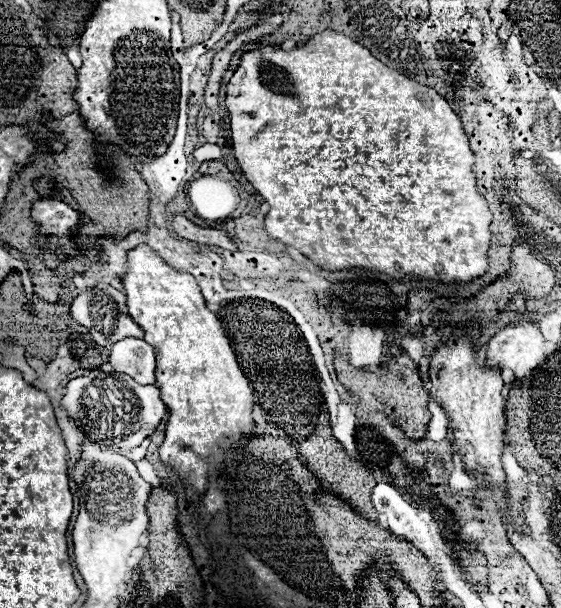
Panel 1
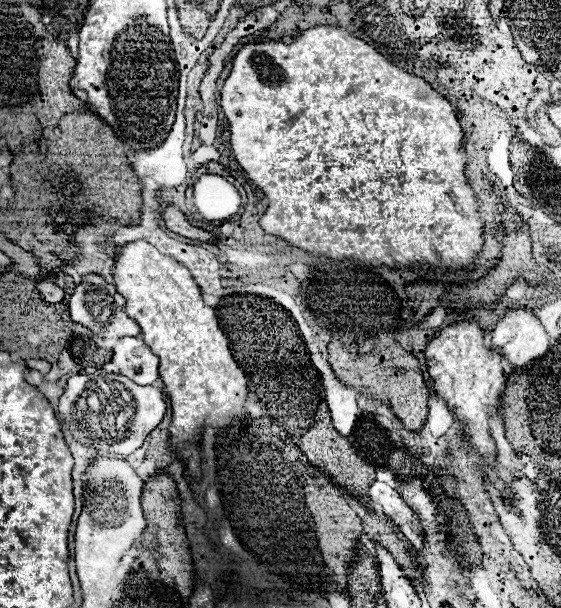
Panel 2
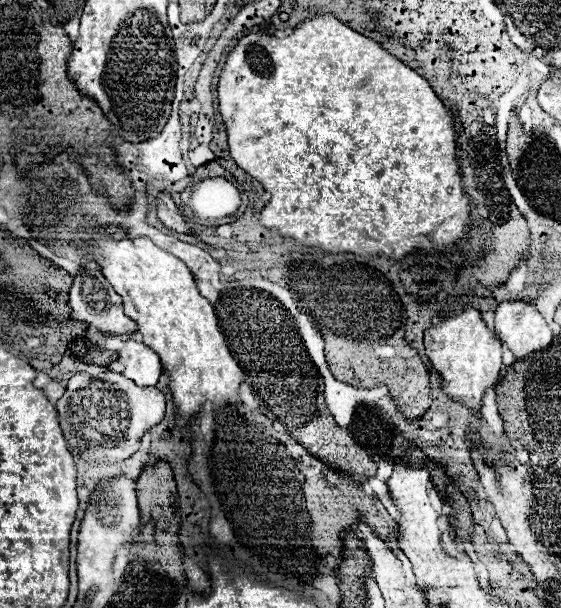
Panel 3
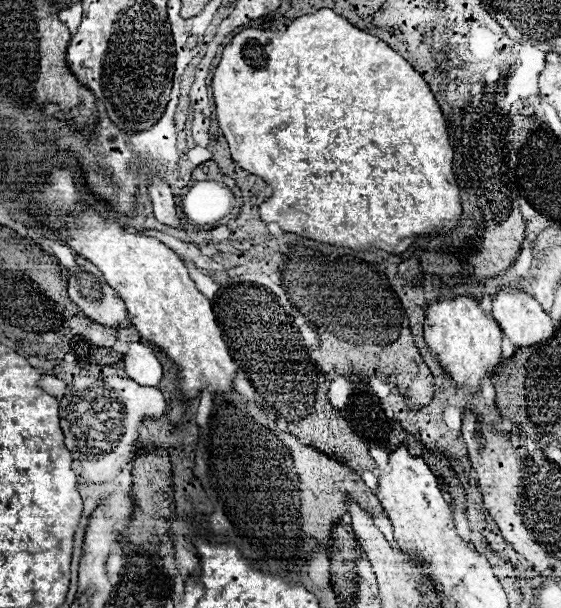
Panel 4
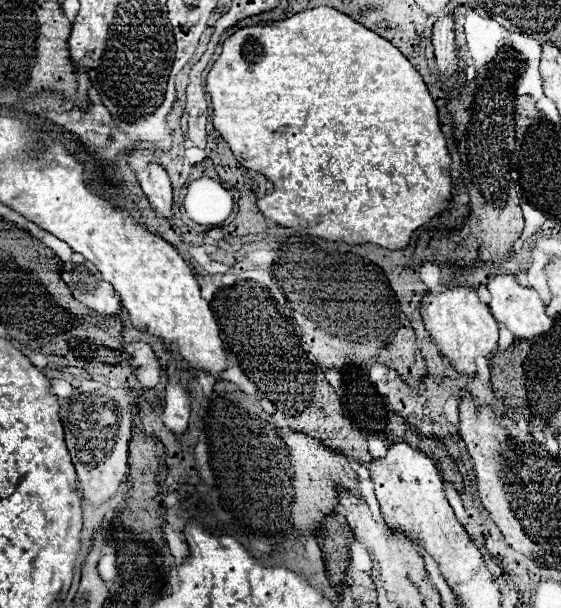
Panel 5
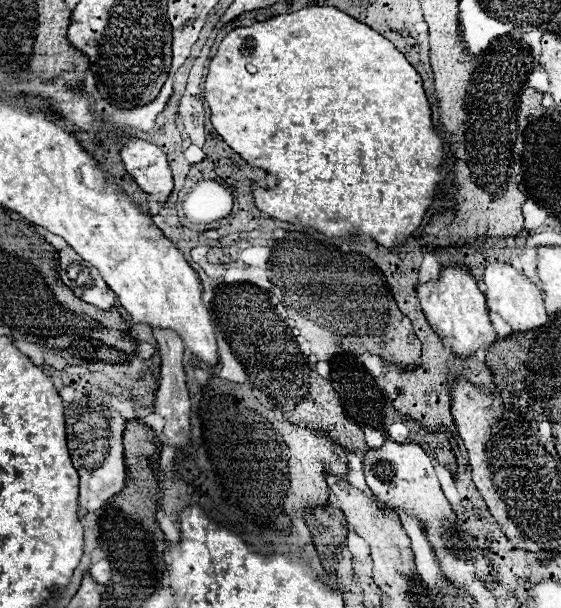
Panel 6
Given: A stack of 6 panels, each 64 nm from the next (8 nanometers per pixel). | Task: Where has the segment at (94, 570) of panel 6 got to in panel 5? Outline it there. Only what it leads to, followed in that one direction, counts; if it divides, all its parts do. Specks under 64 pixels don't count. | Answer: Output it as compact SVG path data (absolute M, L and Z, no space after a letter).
M106 554L98 560L98 574L104 582L114 580L116 576L116 556L114 554Z

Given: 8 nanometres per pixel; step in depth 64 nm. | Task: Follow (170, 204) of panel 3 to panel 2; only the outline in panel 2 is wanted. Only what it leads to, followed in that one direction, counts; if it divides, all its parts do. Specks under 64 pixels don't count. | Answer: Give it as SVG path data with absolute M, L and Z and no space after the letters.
M168 204L168 206L164 208L162 218L164 218L166 226L168 226L172 232L180 234L180 236L186 236L186 238L192 238L192 240L210 242L210 244L214 244L214 240L216 240L216 238L214 238L210 232L190 226L190 224L188 224L188 220L184 218L184 214L182 214L182 212L180 212L180 210L178 210L174 204Z

